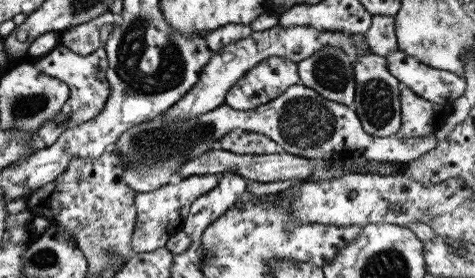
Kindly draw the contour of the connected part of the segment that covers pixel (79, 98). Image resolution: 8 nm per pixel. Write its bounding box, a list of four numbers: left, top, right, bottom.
[33,44,110,128]

